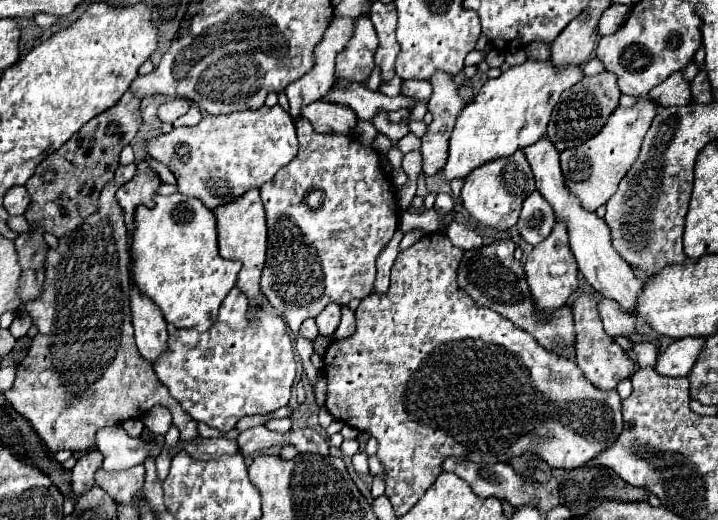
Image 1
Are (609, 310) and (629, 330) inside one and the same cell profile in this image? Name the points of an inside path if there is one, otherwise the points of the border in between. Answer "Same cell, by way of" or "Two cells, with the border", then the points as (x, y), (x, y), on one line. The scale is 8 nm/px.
Same cell, by way of (620, 320)

